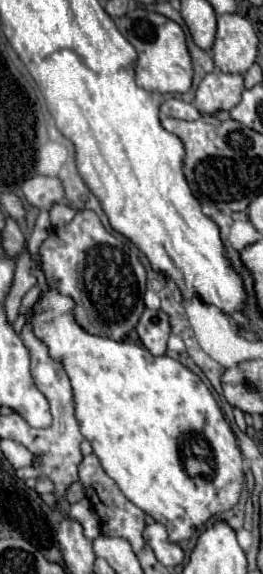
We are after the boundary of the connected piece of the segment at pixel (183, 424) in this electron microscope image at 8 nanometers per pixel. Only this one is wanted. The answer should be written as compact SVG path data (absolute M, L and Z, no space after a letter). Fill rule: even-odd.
M44 285L42 295L30 307L26 321L32 325L34 335L48 347L50 357L62 363L66 375L70 377L74 415L80 423L82 435L92 443L100 465L134 505L138 505L154 521L164 523L172 543L190 539L210 517L232 509L238 503L244 479L242 455L218 403L198 375L194 375L180 361L168 355L154 357L146 351L146 347L132 341L114 341L100 335L90 335L86 329L78 327L78 321L74 319L74 299L70 299L70 295L62 295L52 285ZM188 431L200 433L210 443L216 463L212 479L190 477L184 471L178 459L178 437Z

